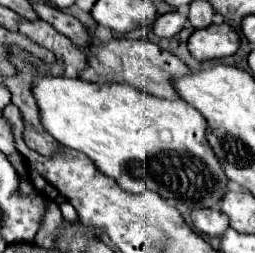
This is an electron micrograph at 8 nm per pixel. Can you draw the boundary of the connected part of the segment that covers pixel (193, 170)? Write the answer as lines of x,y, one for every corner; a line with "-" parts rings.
34,76
32,94
40,112
40,122
60,144
88,154
96,168
114,178
124,190
140,194
154,190
162,198
180,200
190,208
218,208
220,196
228,178
220,168
214,152
206,140
204,116
184,100
164,100
138,90
132,84
108,84
108,82
86,82
82,78
66,76

